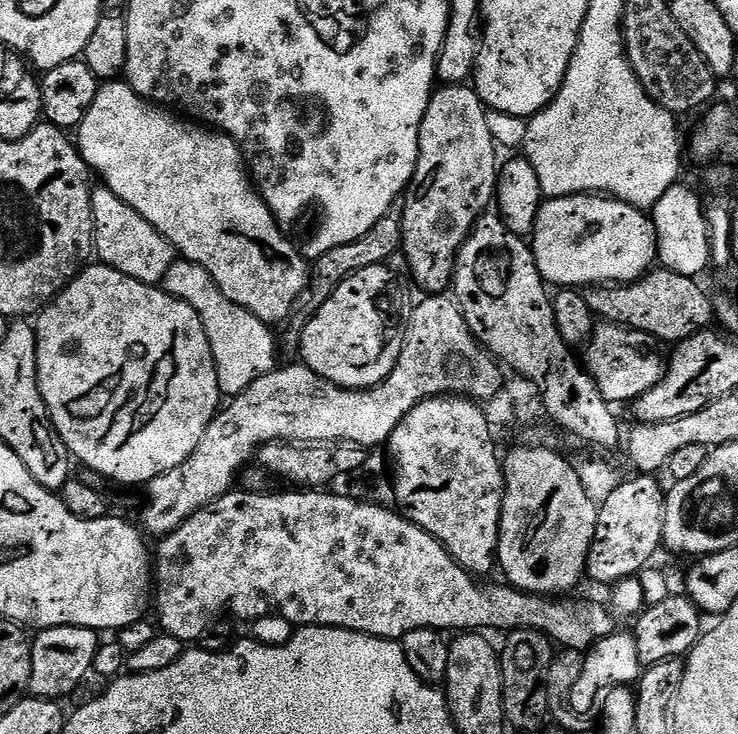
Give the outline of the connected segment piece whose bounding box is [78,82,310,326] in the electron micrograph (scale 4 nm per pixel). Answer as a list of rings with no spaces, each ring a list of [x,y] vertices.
[[[104,82],[97,87],[94,106],[86,110],[78,135],[80,156],[95,175],[97,172],[104,179],[101,180],[103,187],[118,194],[126,206],[138,210],[183,259],[205,268],[230,302],[250,310],[250,314],[269,326],[283,325],[297,311],[296,303],[308,290],[309,261],[285,236],[260,197],[236,141],[215,130],[205,130],[150,100],[143,100],[126,82]]]

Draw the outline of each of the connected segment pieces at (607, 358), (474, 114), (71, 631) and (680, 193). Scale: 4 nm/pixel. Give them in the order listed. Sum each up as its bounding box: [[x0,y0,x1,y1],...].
[[586,322,666,405],[402,86,498,294],[29,626,100,701],[650,182,712,278]]

